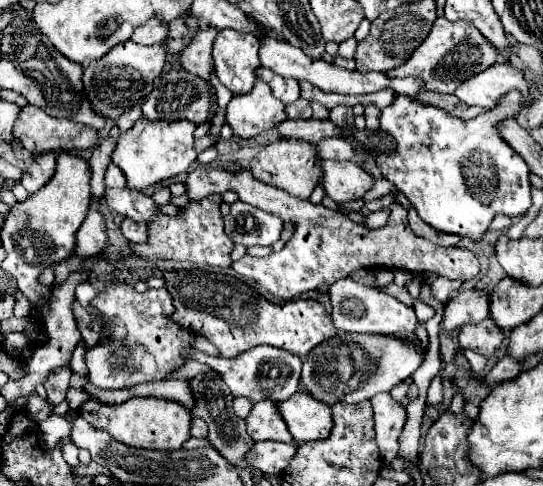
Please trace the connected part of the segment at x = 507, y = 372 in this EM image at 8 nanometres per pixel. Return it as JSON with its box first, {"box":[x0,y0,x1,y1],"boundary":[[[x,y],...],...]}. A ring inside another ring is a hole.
{"box":[482,355,522,385],"boundary":[[[504,355],[496,367],[482,379],[484,385],[494,385],[494,383],[502,383],[502,381],[508,381],[508,379],[514,379],[518,373],[522,371],[522,363],[514,361],[512,357]]]}

